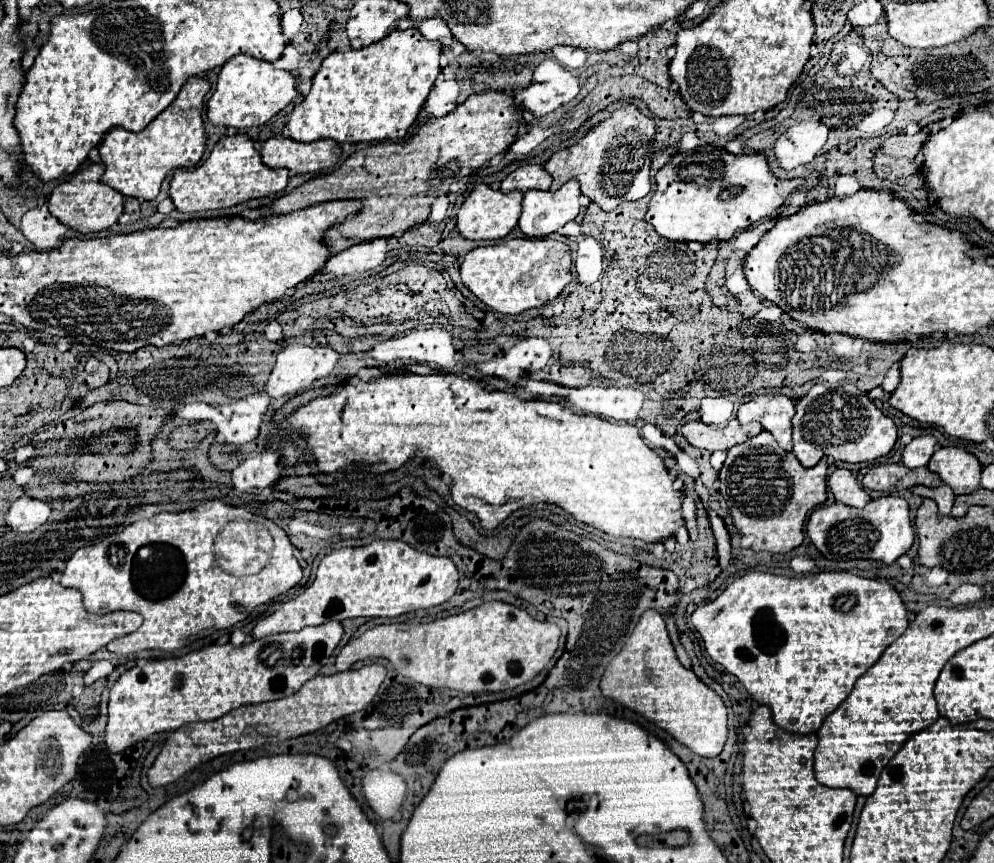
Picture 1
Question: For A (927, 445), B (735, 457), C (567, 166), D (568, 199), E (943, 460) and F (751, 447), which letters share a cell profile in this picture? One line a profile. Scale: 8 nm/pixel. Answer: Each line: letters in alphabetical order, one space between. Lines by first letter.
A
B F
C
D
E

